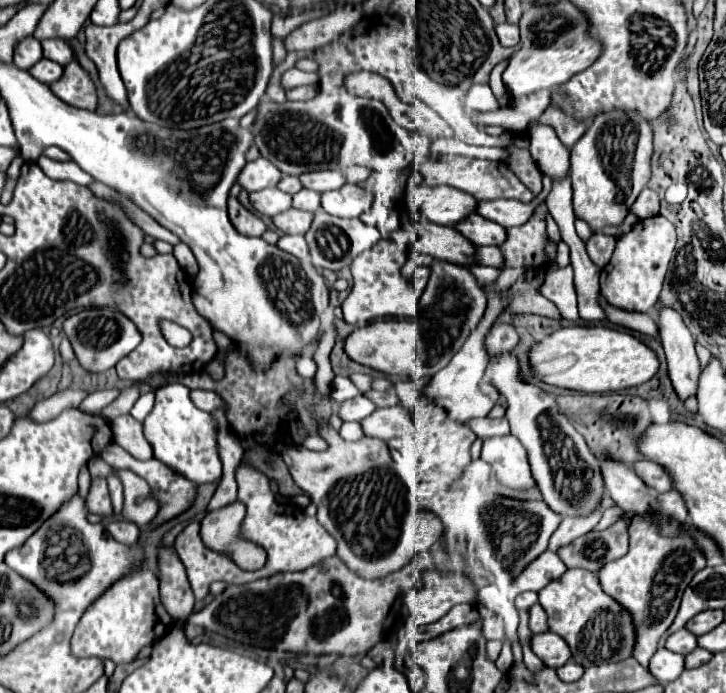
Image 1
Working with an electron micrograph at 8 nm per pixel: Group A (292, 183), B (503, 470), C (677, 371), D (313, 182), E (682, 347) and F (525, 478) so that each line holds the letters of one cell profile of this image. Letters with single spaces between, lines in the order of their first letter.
A
B F
C E
D

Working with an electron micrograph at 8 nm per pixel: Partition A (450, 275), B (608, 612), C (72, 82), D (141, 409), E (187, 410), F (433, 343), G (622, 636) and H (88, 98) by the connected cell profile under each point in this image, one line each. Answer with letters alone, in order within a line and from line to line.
A F
B G
C H
D
E

